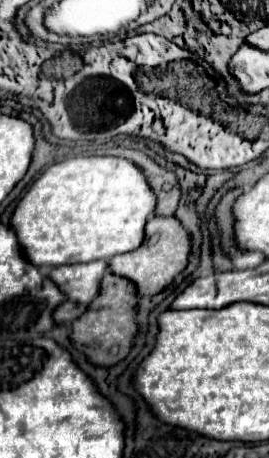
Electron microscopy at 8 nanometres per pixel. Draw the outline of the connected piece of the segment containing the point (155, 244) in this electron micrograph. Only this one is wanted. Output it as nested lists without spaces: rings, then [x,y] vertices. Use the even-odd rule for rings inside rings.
[[[151,217],[145,227],[145,241],[139,249],[115,255],[109,261],[109,267],[113,273],[123,275],[131,281],[135,281],[137,291],[141,295],[155,295],[163,291],[167,285],[173,283],[173,279],[187,267],[191,255],[191,233],[183,227],[183,223],[177,217]]]

